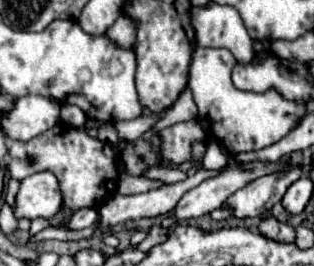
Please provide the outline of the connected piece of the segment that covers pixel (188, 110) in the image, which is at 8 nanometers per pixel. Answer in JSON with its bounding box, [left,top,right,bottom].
[155,89,197,131]

